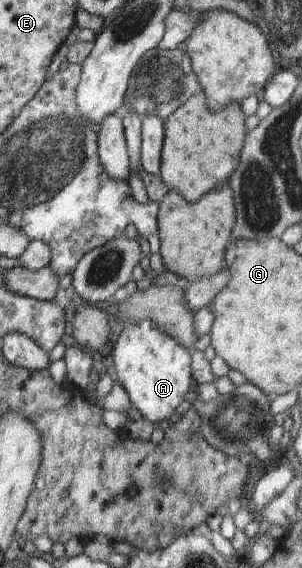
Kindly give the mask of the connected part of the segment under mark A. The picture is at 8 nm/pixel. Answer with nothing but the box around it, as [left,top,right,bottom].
[111,319,192,426]

